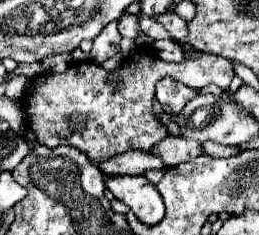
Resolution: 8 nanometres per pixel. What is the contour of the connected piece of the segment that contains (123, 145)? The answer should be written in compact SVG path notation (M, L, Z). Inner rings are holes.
M143 47L143 51L135 51L133 57L117 69L117 75L123 79L121 89L111 89L105 83L105 79L111 77L109 71L91 61L73 63L65 73L45 73L33 79L25 91L25 113L27 125L37 133L39 143L49 149L71 145L83 151L93 163L101 163L103 159L131 149L149 151L167 137L167 129L153 109L155 85L163 77L171 77L195 89L209 83L227 89L235 77L231 61L219 55L187 55L185 63L169 63L157 57L155 49L149 49L151 47Z

